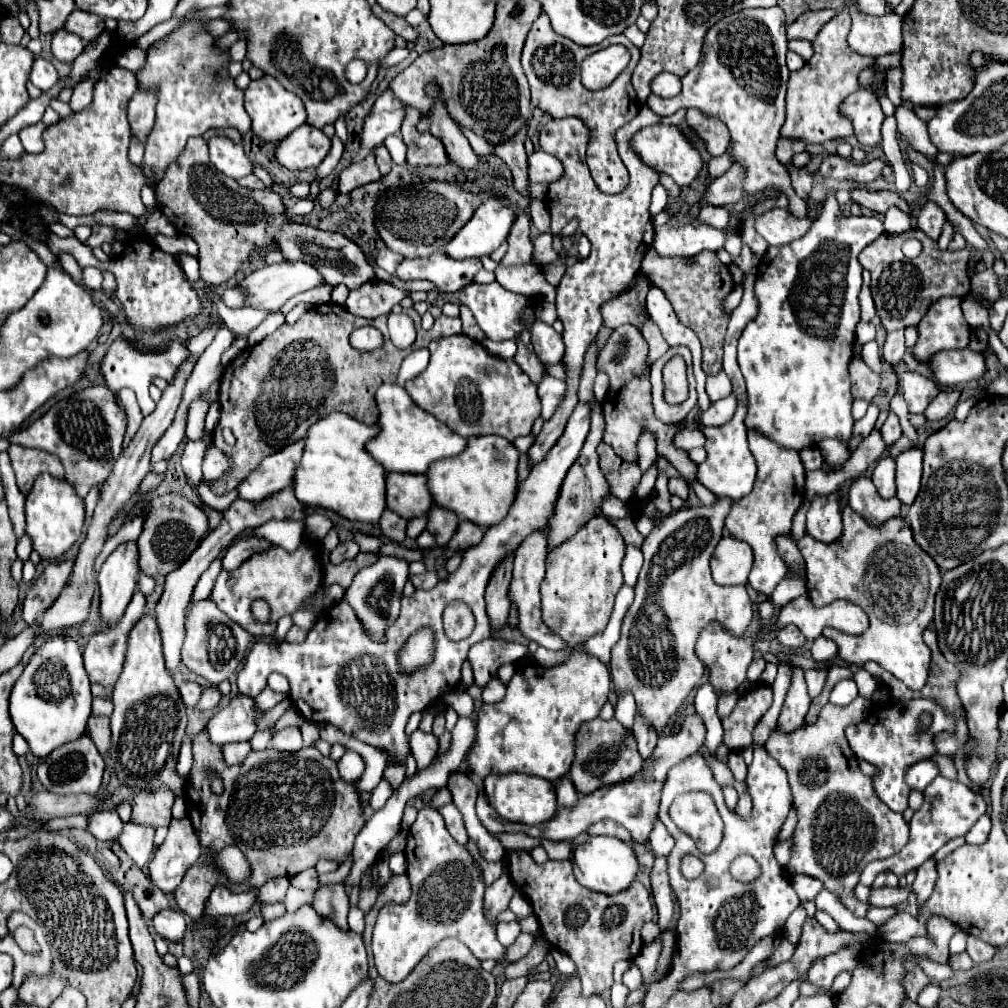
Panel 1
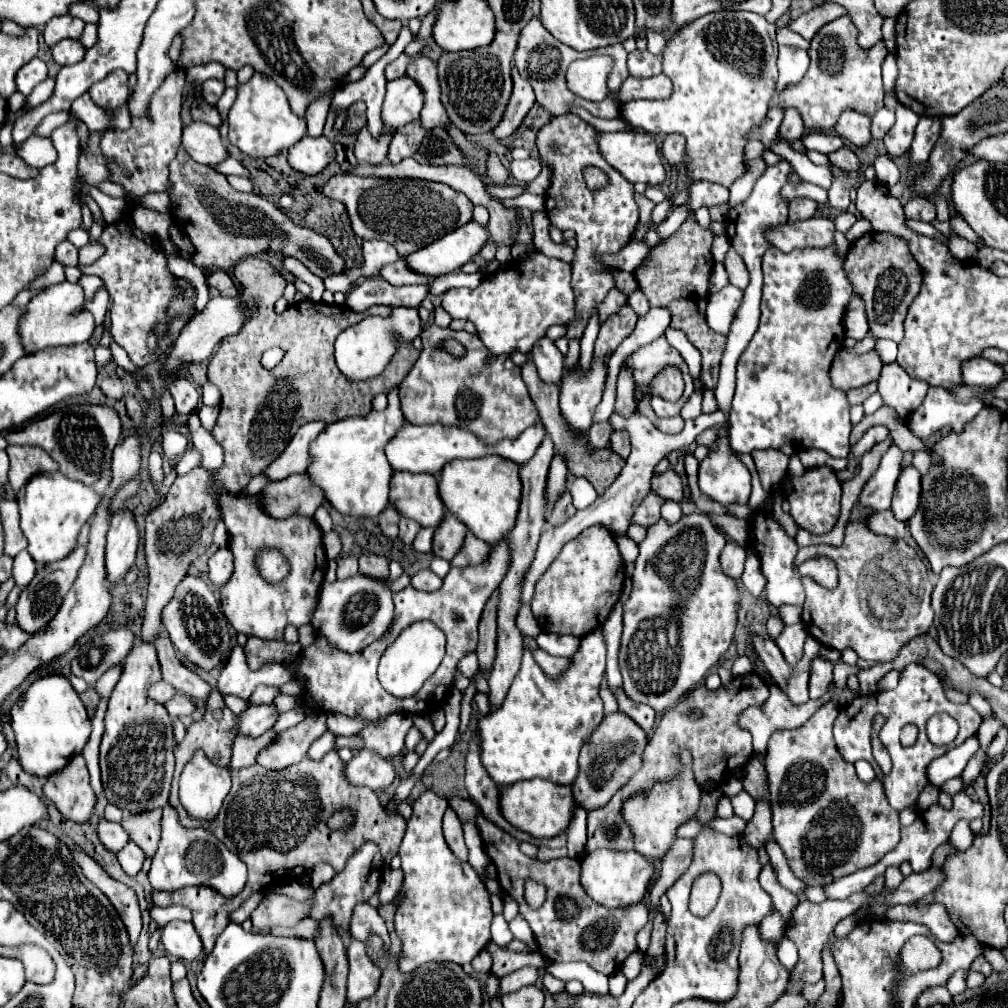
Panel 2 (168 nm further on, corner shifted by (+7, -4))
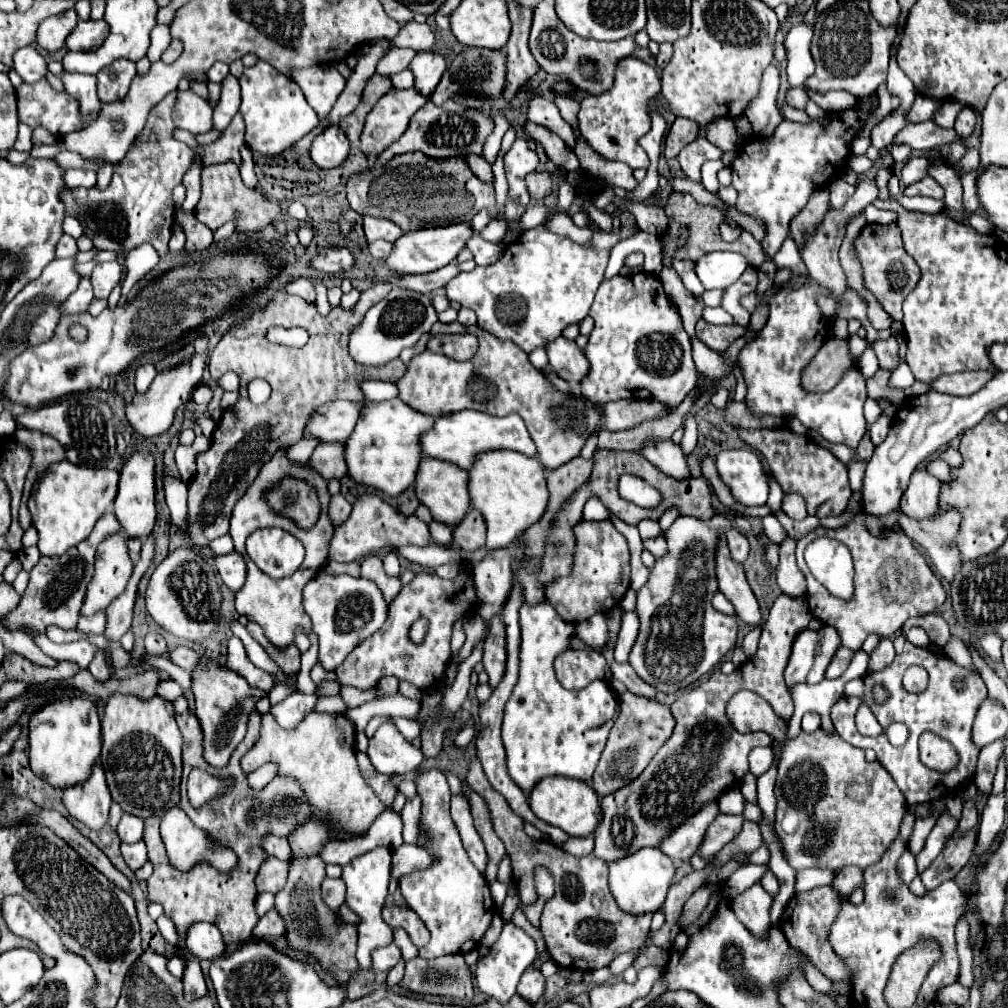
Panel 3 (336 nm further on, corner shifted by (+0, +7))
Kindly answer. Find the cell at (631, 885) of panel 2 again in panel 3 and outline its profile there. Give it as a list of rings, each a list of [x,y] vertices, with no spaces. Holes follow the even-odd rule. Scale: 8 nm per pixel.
[[[645,847],[639,849],[633,855],[627,855],[617,861],[609,861],[609,889],[615,897],[617,905],[627,913],[653,913],[659,907],[663,907],[663,901],[667,897],[669,885],[673,883],[675,867],[673,861],[661,853],[657,847]]]

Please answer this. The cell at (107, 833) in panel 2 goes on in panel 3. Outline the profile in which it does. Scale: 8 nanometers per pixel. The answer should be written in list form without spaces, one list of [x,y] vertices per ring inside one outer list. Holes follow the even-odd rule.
[[[123,813],[121,821],[117,825],[117,835],[125,843],[139,841],[143,837],[143,819],[139,819],[135,815],[129,815],[129,813]]]

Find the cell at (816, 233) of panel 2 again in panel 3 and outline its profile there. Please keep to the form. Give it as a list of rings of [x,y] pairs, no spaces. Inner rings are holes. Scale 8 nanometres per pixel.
[[[861,181],[857,183],[857,191],[855,195],[841,207],[841,209],[829,209],[823,217],[823,223],[819,223],[815,227],[813,233],[805,235],[803,237],[803,245],[799,245],[799,255],[803,259],[803,263],[807,265],[807,269],[811,271],[811,277],[815,277],[821,285],[827,285],[827,289],[831,289],[831,297],[837,301],[841,297],[841,293],[847,289],[847,279],[845,279],[845,273],[841,269],[841,263],[839,263],[839,247],[841,247],[841,241],[845,237],[845,227],[847,223],[859,215],[867,205],[871,205],[873,201],[877,199],[877,187],[875,187],[875,181]]]

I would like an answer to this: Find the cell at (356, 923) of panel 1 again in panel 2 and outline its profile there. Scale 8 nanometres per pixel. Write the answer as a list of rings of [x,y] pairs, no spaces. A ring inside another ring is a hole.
[[[350,938],[348,948],[348,962],[350,962],[350,974],[348,974],[348,1000],[352,1004],[358,1004],[366,996],[372,996],[378,988],[382,970],[376,962],[372,962],[366,954],[366,946],[358,942],[356,938]]]

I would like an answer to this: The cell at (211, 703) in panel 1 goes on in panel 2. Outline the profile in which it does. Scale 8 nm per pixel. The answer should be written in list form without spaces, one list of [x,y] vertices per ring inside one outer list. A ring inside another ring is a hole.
[[[178,694],[176,698],[168,700],[168,704],[166,704],[164,708],[166,708],[166,712],[168,712],[170,716],[188,716],[188,714],[194,712],[196,706],[194,706],[194,702],[192,702],[188,696]]]

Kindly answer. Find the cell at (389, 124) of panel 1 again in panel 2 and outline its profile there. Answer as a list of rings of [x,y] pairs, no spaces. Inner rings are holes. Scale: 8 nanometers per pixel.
[[[410,76],[390,80],[386,88],[388,90],[382,106],[382,120],[388,128],[398,128],[420,118],[424,92],[420,92],[420,86]]]

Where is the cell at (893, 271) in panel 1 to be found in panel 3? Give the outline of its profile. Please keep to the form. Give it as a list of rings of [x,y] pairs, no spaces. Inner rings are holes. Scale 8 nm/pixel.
[[[896,223],[865,225],[865,229],[855,239],[853,247],[855,247],[855,257],[859,259],[861,269],[863,269],[865,287],[875,295],[875,299],[881,303],[881,307],[887,311],[887,315],[893,321],[901,321],[903,319],[901,303],[915,289],[917,281],[921,279],[921,271],[919,271],[919,265],[903,249],[898,226]]]

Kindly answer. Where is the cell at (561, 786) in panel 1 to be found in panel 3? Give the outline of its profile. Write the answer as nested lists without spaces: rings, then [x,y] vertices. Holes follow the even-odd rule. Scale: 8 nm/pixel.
[[[587,835],[587,837],[571,837],[563,849],[571,855],[577,855],[577,857],[583,857],[587,853],[593,851],[593,835]]]

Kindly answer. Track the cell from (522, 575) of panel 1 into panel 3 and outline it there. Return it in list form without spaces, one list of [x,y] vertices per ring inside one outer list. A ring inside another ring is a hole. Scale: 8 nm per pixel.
[[[597,613],[595,617],[577,623],[575,627],[575,637],[583,641],[585,645],[593,649],[601,649],[603,643],[607,641],[607,625],[605,625],[605,615]]]

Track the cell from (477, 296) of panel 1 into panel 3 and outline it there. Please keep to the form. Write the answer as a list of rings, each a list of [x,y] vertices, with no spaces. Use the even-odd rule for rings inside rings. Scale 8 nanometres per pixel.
[[[629,211],[619,213],[621,227],[619,233],[607,233],[607,231],[597,231],[591,239],[591,247],[581,247],[573,243],[567,237],[559,237],[551,231],[545,229],[545,225],[537,225],[535,229],[525,231],[515,243],[507,245],[503,257],[487,267],[475,267],[471,273],[459,273],[453,277],[447,285],[447,297],[451,301],[461,303],[461,307],[469,307],[477,313],[477,325],[491,335],[495,335],[501,341],[513,341],[519,345],[525,353],[533,351],[535,347],[545,347],[549,341],[561,335],[561,331],[571,325],[571,323],[581,323],[593,305],[593,297],[597,293],[597,287],[603,281],[603,273],[607,267],[609,251],[613,245],[617,245],[623,239],[633,237],[639,227],[635,217]]]

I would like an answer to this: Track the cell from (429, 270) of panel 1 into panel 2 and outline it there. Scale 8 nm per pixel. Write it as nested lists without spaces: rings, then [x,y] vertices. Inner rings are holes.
[[[402,258],[396,260],[396,262],[392,262],[392,264],[386,264],[386,268],[380,270],[380,276],[386,282],[394,284],[394,286],[404,286],[404,284],[430,284],[432,282],[432,278],[420,276],[420,274],[408,270],[408,266],[406,266],[406,262]]]

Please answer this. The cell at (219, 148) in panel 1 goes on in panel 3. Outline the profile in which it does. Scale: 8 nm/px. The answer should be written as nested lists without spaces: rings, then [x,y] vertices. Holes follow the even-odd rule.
[[[179,91],[179,105],[175,105],[173,121],[179,129],[203,135],[213,129],[213,109],[193,91]]]

